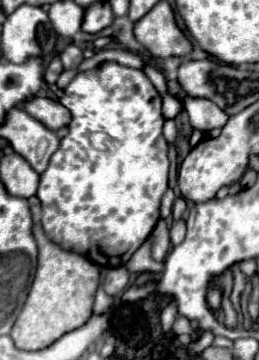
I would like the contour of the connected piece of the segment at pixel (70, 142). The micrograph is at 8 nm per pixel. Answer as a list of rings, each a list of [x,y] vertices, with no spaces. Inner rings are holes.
[[[106,61],[90,71],[82,71],[64,89],[60,103],[71,112],[68,135],[60,141],[60,149],[50,159],[48,169],[40,177],[38,199],[42,203],[42,229],[64,249],[82,253],[102,267],[126,265],[132,253],[152,233],[160,219],[160,199],[168,189],[168,143],[162,135],[162,95],[150,83],[142,69],[130,69],[114,61]],[[104,133],[104,149],[96,149],[90,135]]]

